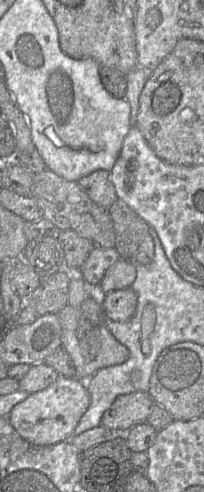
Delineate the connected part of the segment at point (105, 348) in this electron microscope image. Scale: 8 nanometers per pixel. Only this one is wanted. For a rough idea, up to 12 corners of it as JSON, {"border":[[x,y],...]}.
{"border":[[87,297],[57,315],[61,347],[87,381],[121,364],[128,348],[108,330],[102,306]]}

